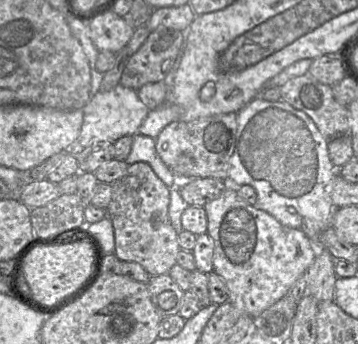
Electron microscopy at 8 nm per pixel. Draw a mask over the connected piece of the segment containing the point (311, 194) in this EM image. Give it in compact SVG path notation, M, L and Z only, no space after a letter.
M255 97L237 112L235 148L228 170L231 185L252 186L257 193L257 201L253 206L269 213L284 226L303 231L316 248L319 248L319 235L331 226L334 212L331 194L338 169L329 157L328 140L314 121L289 103Z

